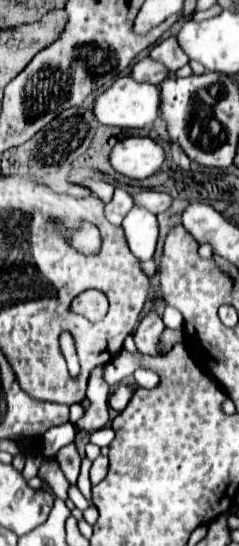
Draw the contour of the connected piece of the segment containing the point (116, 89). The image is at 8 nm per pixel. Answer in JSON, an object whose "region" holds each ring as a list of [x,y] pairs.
{"region":[[[132,75],[118,77],[112,87],[98,95],[94,103],[94,115],[102,125],[116,125],[126,129],[140,129],[160,121],[160,87],[132,79]]]}

